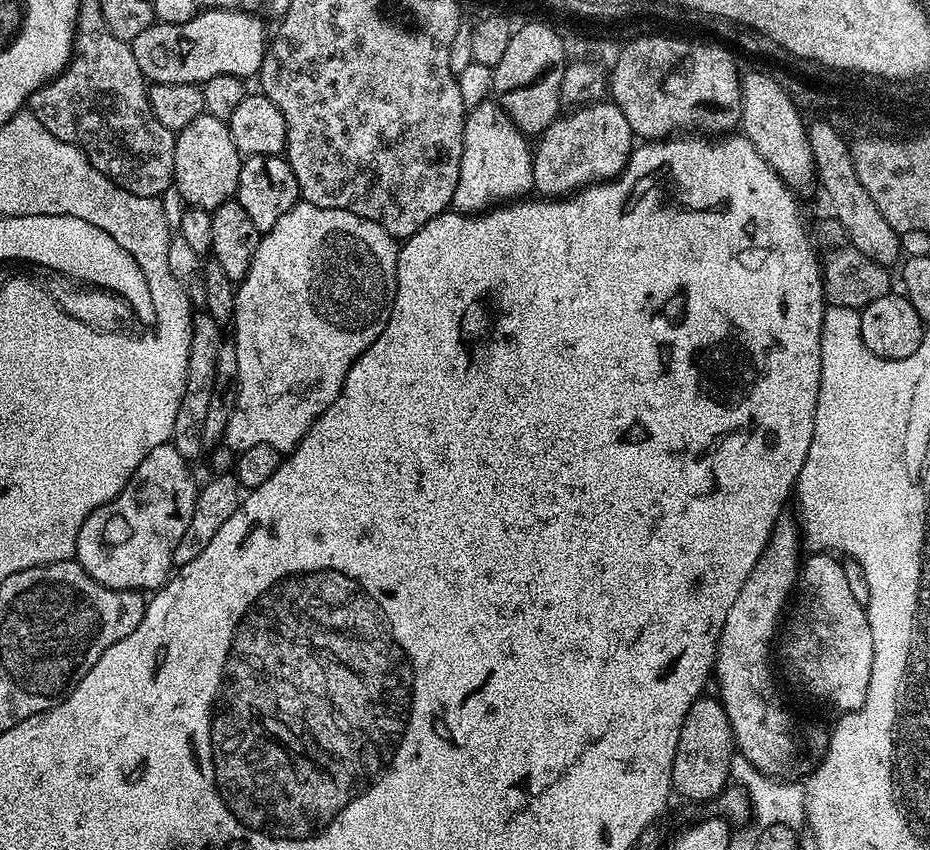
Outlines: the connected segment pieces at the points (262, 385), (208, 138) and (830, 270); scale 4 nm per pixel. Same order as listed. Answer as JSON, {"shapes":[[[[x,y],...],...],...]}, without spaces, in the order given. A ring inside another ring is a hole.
{"shapes":[[[[297,202],[293,208],[286,210],[278,222],[266,233],[261,235],[258,242],[258,250],[254,250],[254,258],[250,262],[250,270],[246,270],[243,280],[239,281],[236,290],[236,301],[234,302],[234,314],[230,325],[231,331],[236,331],[234,343],[238,354],[238,374],[236,375],[236,385],[238,394],[236,395],[236,405],[230,414],[230,422],[226,422],[223,443],[235,453],[242,450],[250,450],[250,446],[274,446],[282,454],[287,454],[298,446],[298,442],[314,426],[314,422],[319,416],[329,408],[338,398],[338,394],[344,385],[346,374],[350,366],[357,358],[369,348],[382,334],[382,330],[388,325],[388,319],[392,313],[392,303],[396,297],[396,267],[398,266],[397,237],[391,236],[378,222],[370,222],[358,214],[350,214],[346,210],[334,210],[333,208],[323,208],[313,204]]],[[[207,114],[194,118],[190,126],[186,126],[181,132],[176,133],[176,145],[174,146],[174,181],[175,191],[180,191],[180,196],[185,205],[193,208],[207,208],[209,210],[222,206],[226,201],[233,199],[238,190],[238,174],[242,155],[238,146],[234,144],[231,130],[225,121]]],[[[828,218],[817,226],[816,232],[814,228],[814,244],[818,249],[818,255],[822,261],[822,271],[824,273],[824,299],[831,306],[846,306],[847,308],[861,309],[870,302],[874,302],[874,298],[882,298],[889,295],[892,280],[888,277],[889,269],[878,262],[871,261],[866,257],[854,242],[848,236],[847,231],[835,218]]]]}

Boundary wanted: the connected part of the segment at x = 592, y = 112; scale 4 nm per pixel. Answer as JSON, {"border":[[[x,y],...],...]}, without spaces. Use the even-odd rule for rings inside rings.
{"border":[[[601,98],[594,104],[565,111],[535,141],[533,189],[544,198],[563,198],[589,184],[615,180],[632,157],[633,147],[634,133],[630,130],[630,122],[626,122],[626,114],[622,114],[611,99]]]}

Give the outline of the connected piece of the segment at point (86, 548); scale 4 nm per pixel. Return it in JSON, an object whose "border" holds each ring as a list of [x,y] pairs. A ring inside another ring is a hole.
{"border":[[[170,442],[158,446],[158,450],[150,450],[124,489],[82,522],[74,559],[94,582],[141,594],[151,593],[168,583],[174,572],[174,549],[196,505],[198,480],[188,468],[191,468],[189,461],[184,460]]]}

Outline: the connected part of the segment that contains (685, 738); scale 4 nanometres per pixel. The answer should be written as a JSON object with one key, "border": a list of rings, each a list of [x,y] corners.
{"border":[[[705,694],[690,706],[678,738],[678,750],[672,767],[672,790],[688,800],[715,801],[729,787],[732,775],[734,741],[730,718],[719,699]]]}

